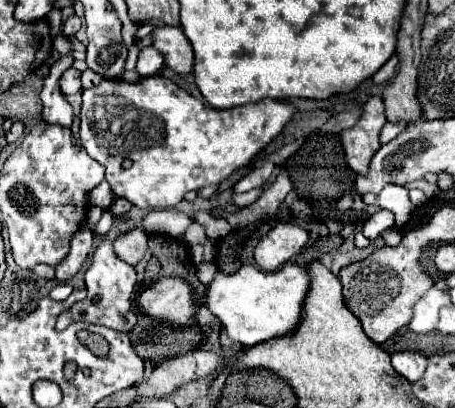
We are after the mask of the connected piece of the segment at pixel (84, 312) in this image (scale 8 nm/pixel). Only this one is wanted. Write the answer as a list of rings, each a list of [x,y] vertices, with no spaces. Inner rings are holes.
[[[108,238],[98,240],[98,246],[92,254],[92,262],[88,266],[88,270],[84,272],[84,282],[86,282],[86,298],[72,306],[70,312],[62,314],[56,322],[56,330],[62,332],[64,328],[68,328],[68,324],[72,320],[82,320],[82,322],[90,322],[90,324],[102,324],[114,330],[122,330],[122,332],[130,332],[134,328],[134,324],[138,322],[138,310],[132,304],[132,296],[134,296],[134,288],[136,288],[136,270],[134,266],[130,266],[128,262],[122,262],[118,256],[114,256],[114,248],[112,242]]]

